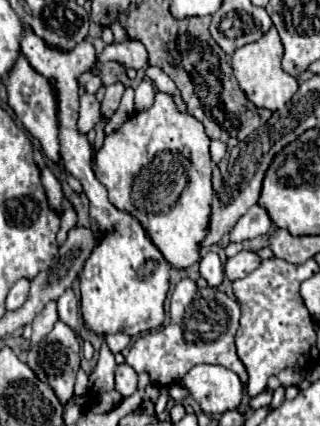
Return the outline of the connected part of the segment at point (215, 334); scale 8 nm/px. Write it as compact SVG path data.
M184 276L170 296L170 324L162 332L144 334L126 354L126 362L140 374L148 372L152 384L170 386L196 364L218 364L236 372L246 382L244 364L234 346L234 334L240 320L240 306L218 288L198 288L196 282Z

